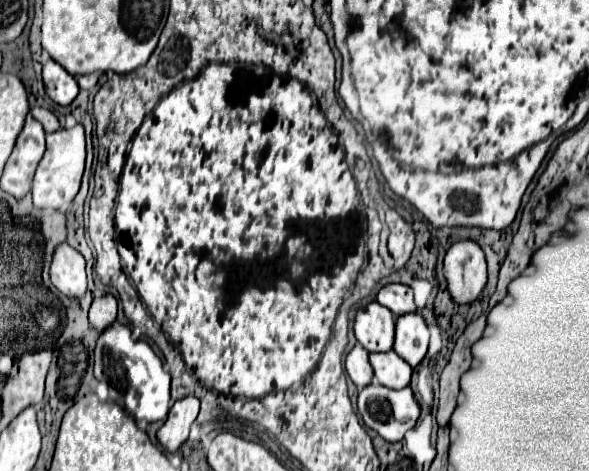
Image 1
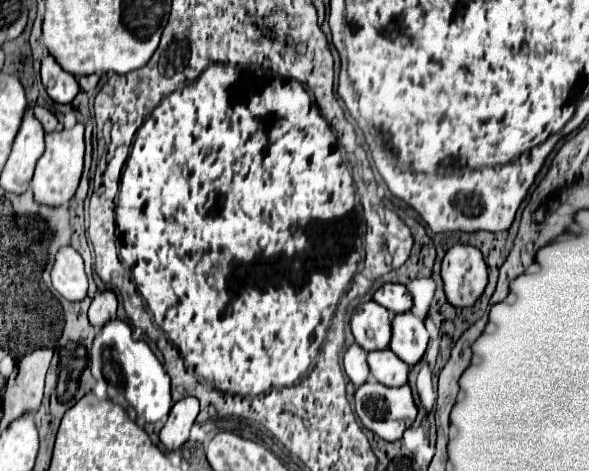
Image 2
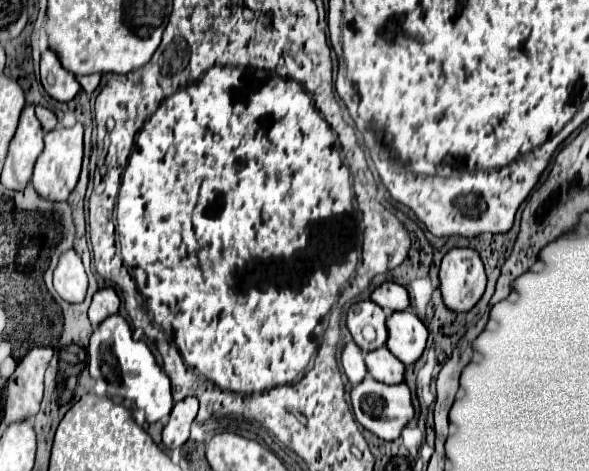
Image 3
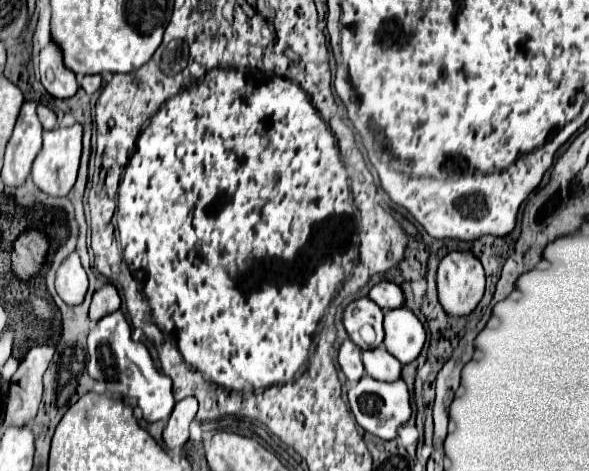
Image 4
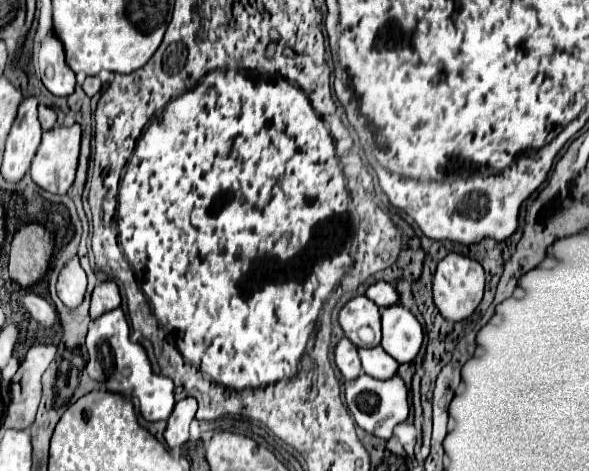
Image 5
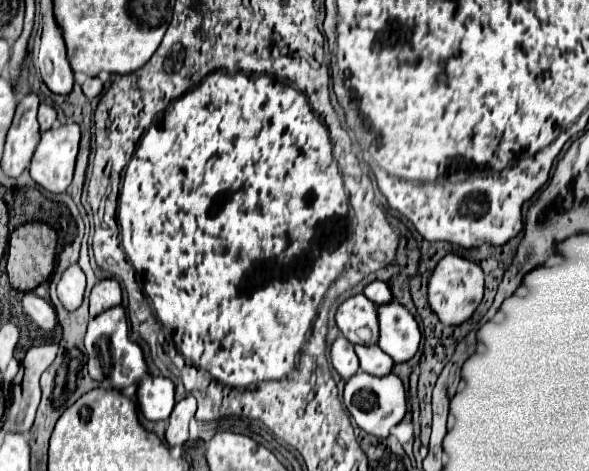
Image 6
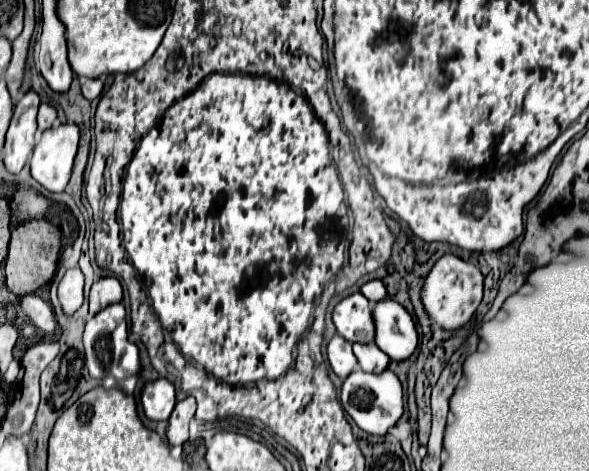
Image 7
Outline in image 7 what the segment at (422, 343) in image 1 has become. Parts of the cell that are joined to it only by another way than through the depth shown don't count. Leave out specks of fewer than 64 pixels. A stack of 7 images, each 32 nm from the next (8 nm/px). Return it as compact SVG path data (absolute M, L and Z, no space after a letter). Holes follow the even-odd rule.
M388 298L388 300L380 300L372 304L372 318L374 318L374 328L376 328L374 344L396 362L410 358L418 346L418 332L416 332L416 324L412 322L412 316L396 300Z

